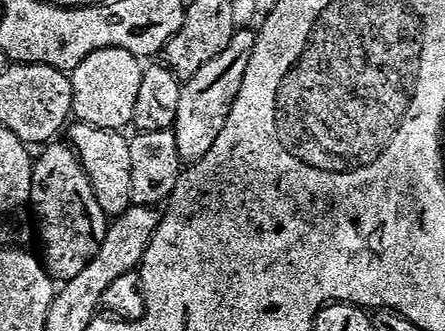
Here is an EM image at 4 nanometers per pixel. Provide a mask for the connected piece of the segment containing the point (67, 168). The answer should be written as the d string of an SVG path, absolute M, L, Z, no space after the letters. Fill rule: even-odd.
M49 143L41 152L44 153L35 161L34 172L39 177L40 220L44 223L42 260L53 277L67 282L82 274L84 267L96 257L110 220L104 215L96 191L88 183L80 159L67 143Z

